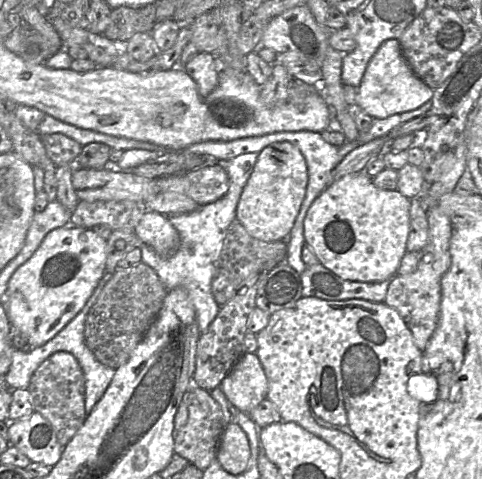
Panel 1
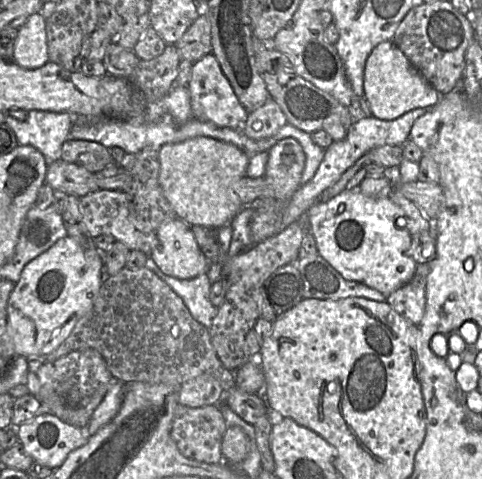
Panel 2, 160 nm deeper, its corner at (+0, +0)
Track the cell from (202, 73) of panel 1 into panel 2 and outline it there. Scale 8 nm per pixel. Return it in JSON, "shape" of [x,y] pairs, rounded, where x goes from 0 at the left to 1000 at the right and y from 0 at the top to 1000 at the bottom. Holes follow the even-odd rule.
{"shape":[[[432,111],[400,132],[388,177],[402,246],[436,255],[452,265],[500,267],[512,251],[515,232],[496,213],[475,167],[463,152],[442,111]]]}

